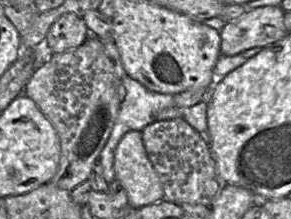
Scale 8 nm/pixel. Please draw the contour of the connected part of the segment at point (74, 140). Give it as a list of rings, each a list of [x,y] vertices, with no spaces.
[[[92,35],[78,48],[62,54],[53,54],[51,59],[37,68],[26,84],[27,95],[53,124],[60,140],[58,169],[51,179],[57,187],[71,191],[92,175],[95,162],[104,148],[118,117],[126,90],[121,79],[114,74],[111,61],[105,54],[102,40]]]

